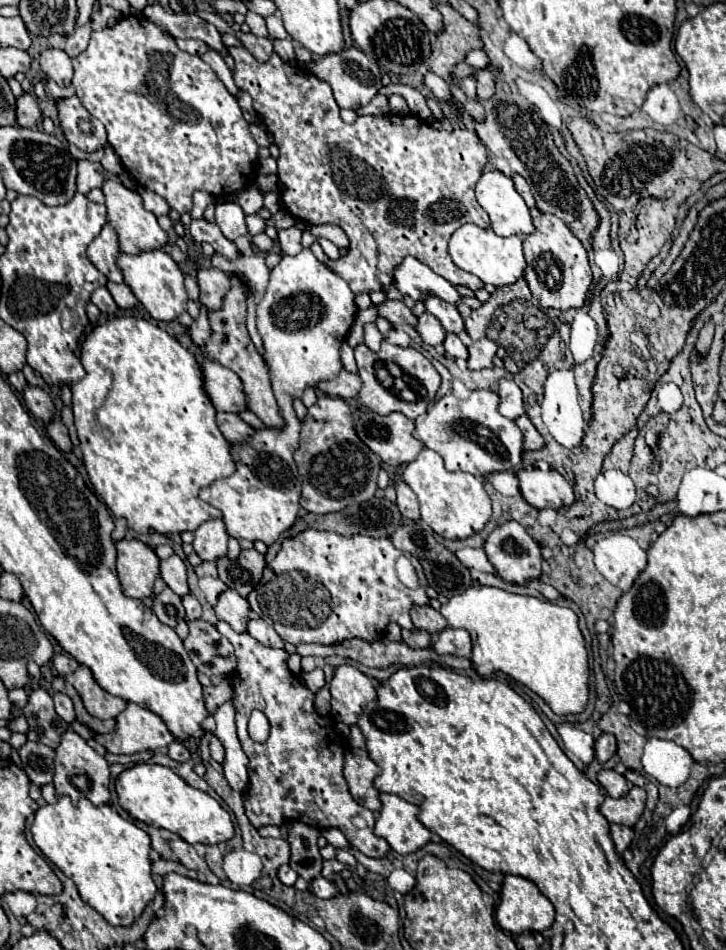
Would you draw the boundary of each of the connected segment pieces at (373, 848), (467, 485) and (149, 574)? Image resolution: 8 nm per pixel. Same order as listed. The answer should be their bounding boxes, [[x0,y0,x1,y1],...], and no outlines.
[[216,621,390,859],[404,449,492,539],[118,539,160,599]]

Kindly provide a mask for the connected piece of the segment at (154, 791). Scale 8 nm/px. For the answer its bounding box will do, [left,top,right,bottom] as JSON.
[116,763,234,845]

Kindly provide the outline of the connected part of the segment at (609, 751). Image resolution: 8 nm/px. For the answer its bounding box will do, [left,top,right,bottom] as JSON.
[596,733,616,763]

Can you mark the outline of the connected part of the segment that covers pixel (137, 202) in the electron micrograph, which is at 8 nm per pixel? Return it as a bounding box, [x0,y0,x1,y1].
[102,181,168,255]

